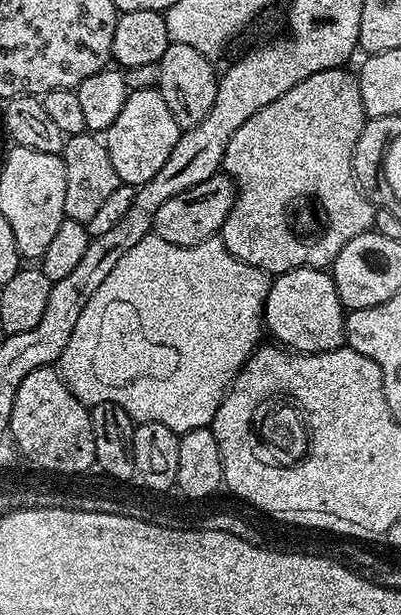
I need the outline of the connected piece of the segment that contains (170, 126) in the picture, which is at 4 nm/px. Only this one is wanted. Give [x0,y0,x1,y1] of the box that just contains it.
[105,89,180,188]

